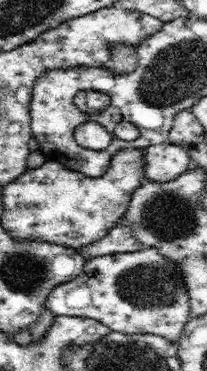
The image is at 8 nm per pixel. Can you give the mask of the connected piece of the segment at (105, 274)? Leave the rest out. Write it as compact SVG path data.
M143 247L134 252L114 253L87 259L82 274L59 284L50 292L46 309L56 316L85 316L105 324L111 331L126 334L154 334L177 343L189 321L189 294L181 270L157 248Z

